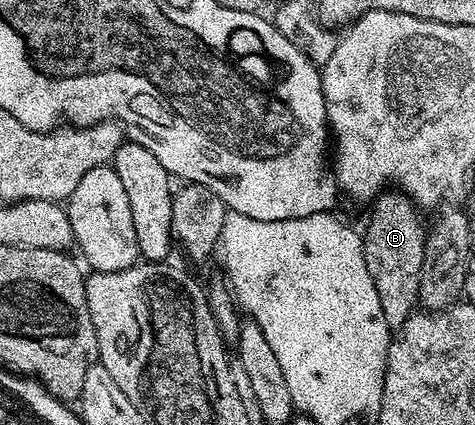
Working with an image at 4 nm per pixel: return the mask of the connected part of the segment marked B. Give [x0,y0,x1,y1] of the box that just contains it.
[363,191,426,331]

